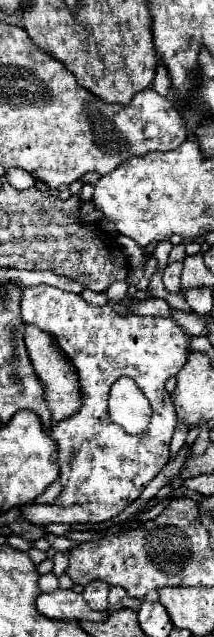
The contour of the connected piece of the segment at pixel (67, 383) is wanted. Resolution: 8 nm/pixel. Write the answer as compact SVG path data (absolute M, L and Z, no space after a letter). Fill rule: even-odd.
M28 325L26 331L24 331L24 341L26 341L26 349L28 349L28 355L30 355L32 367L34 367L36 375L38 375L38 379L42 381L44 399L48 403L52 419L54 421L62 421L62 419L70 417L80 407L78 375L76 375L76 369L72 367L70 359L60 351L60 347L56 345L56 341L50 335L46 335L44 331L40 331L38 327Z

